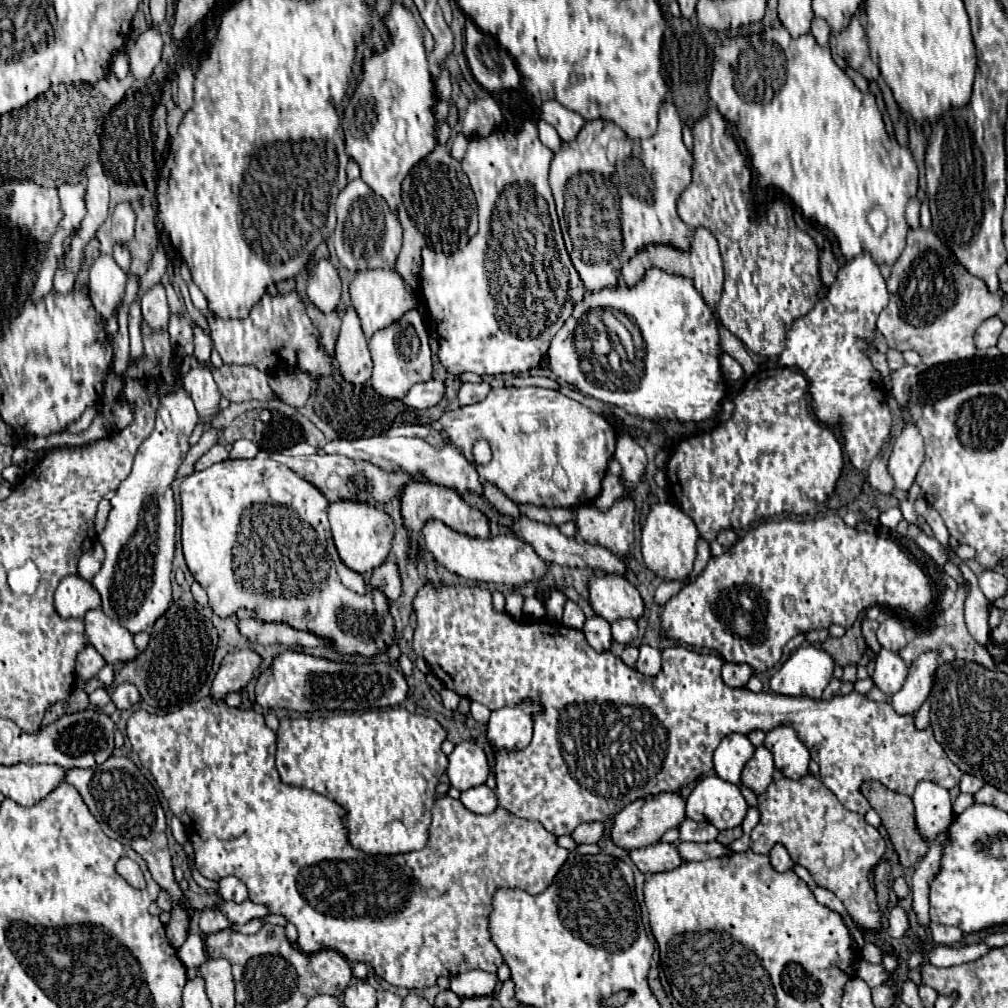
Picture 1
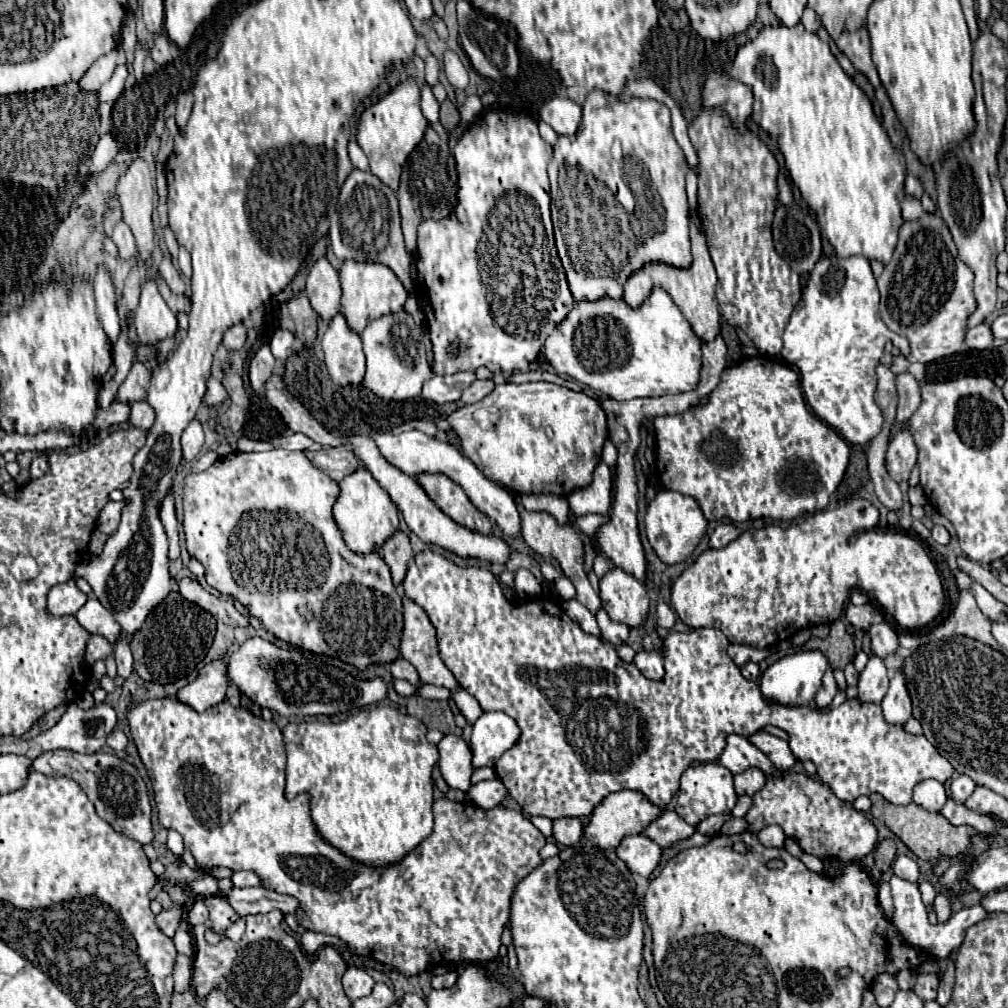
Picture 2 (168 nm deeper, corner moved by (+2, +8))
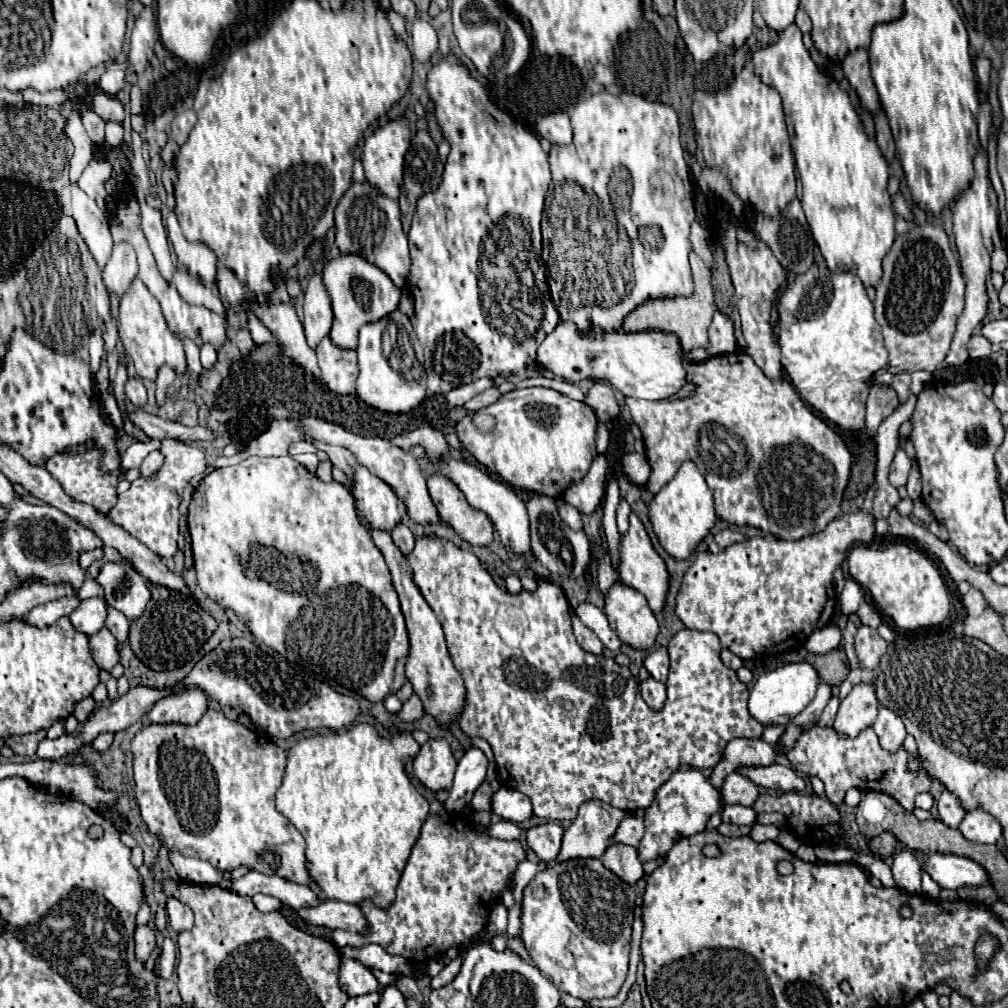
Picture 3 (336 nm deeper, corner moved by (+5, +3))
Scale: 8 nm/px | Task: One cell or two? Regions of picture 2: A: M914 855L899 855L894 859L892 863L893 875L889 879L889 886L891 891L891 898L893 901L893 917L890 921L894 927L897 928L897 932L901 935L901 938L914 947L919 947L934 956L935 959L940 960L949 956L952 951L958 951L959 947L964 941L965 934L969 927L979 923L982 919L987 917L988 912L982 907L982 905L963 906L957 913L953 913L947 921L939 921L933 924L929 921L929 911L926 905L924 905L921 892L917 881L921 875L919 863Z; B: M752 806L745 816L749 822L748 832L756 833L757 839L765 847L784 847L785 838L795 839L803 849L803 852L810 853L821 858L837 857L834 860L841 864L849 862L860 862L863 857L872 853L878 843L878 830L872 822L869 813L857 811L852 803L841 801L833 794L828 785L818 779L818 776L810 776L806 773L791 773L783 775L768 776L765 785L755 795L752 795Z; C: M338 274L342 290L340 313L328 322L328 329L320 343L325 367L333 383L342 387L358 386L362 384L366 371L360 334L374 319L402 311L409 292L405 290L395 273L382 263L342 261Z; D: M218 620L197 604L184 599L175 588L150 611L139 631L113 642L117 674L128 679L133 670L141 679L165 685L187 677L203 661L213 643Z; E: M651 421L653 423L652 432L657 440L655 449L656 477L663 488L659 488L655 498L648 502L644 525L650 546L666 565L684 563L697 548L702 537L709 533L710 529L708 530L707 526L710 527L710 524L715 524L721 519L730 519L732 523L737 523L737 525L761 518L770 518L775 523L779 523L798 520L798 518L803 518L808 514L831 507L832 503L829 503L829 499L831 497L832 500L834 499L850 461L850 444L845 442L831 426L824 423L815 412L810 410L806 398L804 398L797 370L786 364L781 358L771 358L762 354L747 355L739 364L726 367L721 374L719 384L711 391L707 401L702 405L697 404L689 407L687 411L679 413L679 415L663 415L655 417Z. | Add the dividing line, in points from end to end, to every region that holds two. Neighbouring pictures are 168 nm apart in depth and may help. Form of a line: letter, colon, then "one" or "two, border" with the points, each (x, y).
A: two, border (893, 874), (905, 880), (916, 884)
B: two, border (757, 833), (767, 824), (777, 824), (786, 836)
C: two, border (340, 311), (348, 326), (359, 334)
D: two, border (130, 637), (129, 649), (134, 669)
E: two, border (662, 488), (691, 495), (698, 502), (709, 524)

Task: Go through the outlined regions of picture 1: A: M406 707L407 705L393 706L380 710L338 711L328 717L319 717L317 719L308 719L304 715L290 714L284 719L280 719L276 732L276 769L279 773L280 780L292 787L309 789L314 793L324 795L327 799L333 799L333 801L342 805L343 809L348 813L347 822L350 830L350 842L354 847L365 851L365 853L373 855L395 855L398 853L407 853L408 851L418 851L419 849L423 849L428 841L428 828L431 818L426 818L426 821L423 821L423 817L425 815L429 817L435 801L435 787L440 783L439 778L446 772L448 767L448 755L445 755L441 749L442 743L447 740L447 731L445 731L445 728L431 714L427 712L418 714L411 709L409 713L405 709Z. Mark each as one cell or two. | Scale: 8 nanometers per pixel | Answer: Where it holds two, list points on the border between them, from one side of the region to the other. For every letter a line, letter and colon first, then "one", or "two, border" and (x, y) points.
A: one

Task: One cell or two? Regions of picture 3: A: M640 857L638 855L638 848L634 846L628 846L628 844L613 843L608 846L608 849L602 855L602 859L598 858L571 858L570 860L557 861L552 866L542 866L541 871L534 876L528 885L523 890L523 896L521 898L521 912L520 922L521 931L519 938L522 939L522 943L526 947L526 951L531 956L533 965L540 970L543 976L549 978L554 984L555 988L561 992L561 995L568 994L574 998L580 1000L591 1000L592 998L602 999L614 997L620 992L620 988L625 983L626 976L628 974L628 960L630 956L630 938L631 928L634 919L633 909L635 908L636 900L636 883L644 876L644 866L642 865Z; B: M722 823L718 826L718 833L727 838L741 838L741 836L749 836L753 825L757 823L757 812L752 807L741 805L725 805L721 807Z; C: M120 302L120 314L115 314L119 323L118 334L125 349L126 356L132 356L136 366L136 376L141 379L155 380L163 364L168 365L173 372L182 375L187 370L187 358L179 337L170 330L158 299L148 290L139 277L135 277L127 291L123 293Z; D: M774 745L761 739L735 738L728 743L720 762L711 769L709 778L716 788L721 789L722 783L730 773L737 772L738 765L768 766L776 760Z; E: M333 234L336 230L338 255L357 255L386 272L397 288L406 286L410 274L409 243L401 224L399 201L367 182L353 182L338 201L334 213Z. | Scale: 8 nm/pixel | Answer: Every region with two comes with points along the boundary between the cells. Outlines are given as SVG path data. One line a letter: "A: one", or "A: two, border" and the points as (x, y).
A: two, border (601, 859), (609, 869), (634, 886)
B: two, border (722, 823), (737, 824), (752, 825)
C: one
D: one
E: one

